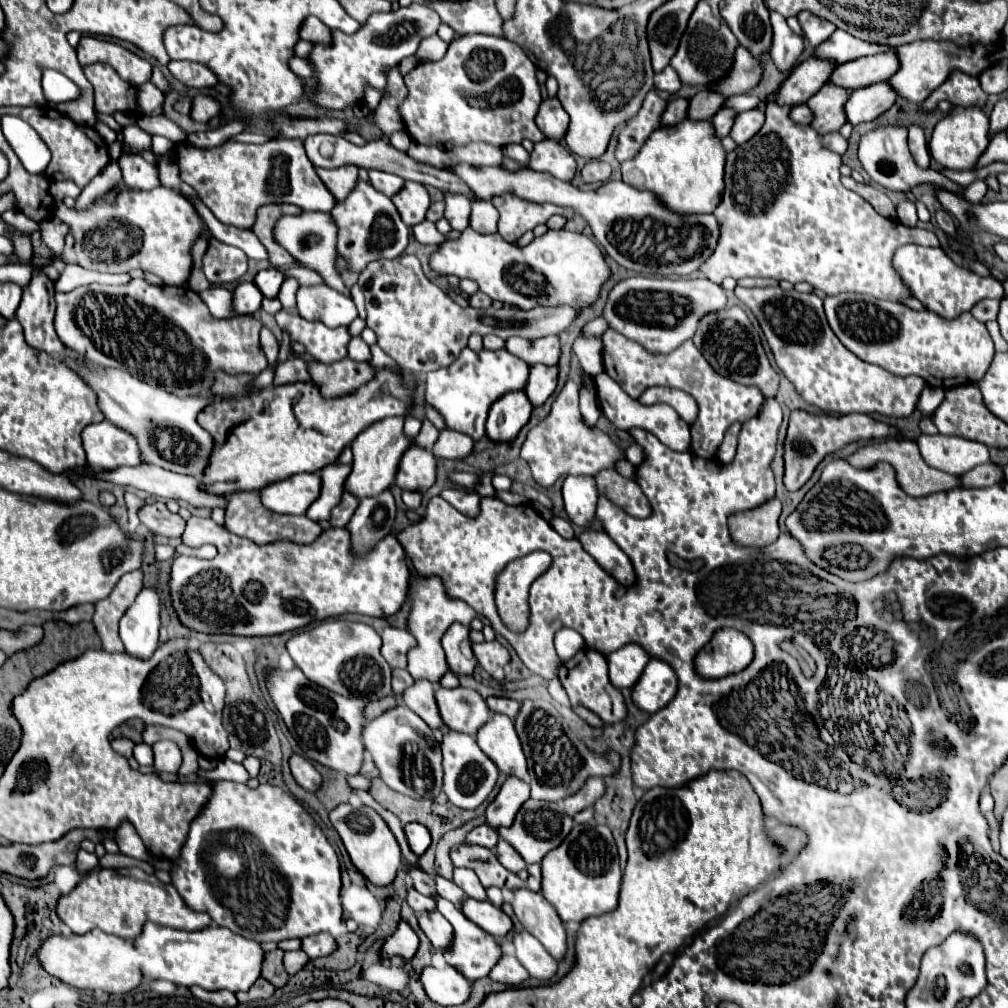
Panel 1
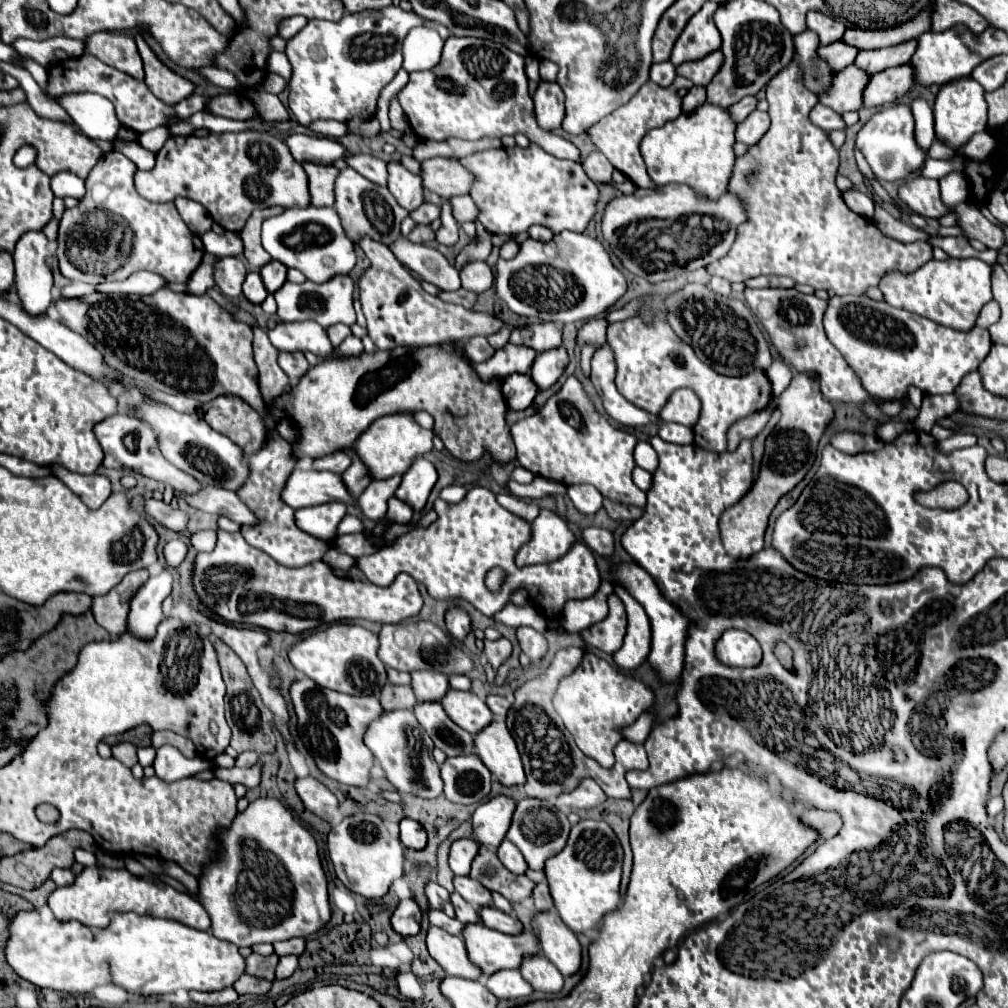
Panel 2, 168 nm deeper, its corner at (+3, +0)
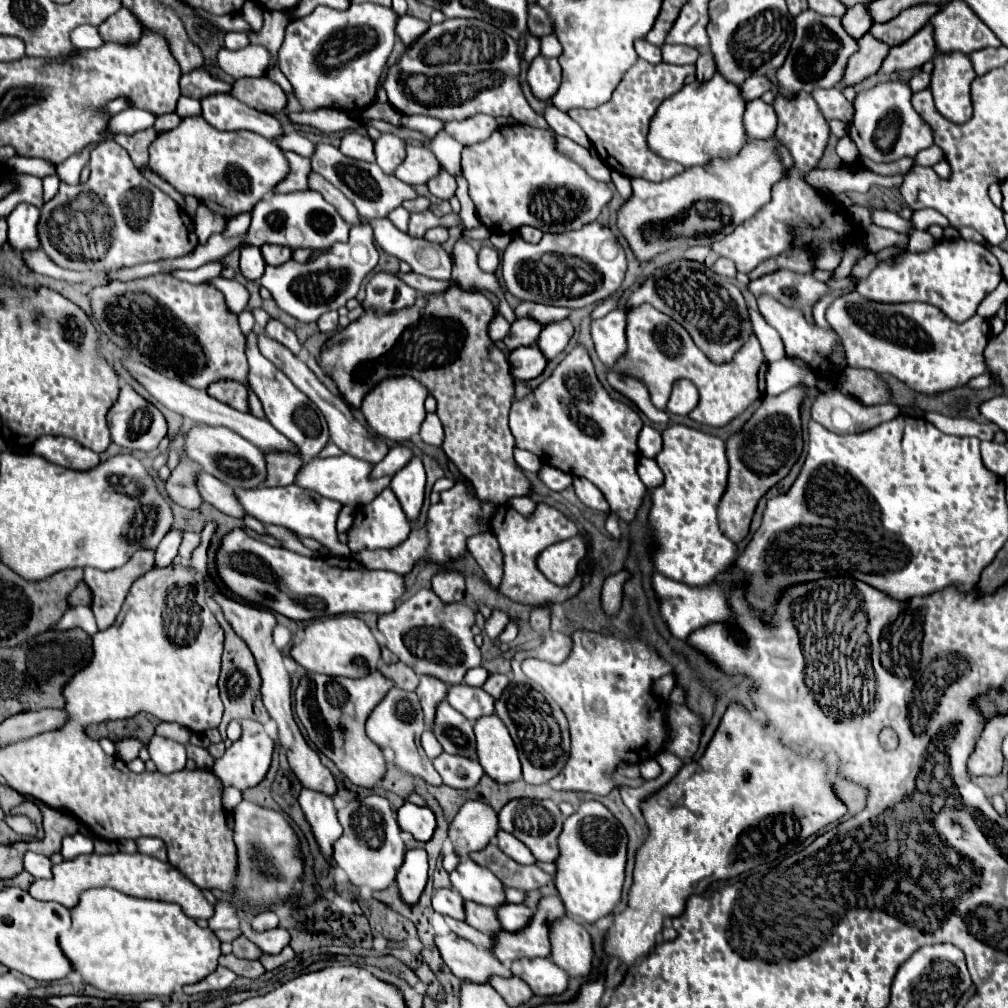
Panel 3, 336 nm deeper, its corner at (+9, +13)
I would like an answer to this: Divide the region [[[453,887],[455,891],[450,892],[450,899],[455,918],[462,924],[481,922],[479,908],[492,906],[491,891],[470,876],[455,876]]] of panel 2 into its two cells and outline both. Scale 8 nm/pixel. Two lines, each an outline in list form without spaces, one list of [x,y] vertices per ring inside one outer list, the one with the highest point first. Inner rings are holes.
[[[455,876],[453,887],[465,901],[468,901],[477,910],[492,906],[491,891],[470,876]]]
[[[456,890],[450,892],[450,899],[455,912],[455,918],[462,924],[477,924],[481,922],[481,916],[478,915],[479,910],[465,901]]]

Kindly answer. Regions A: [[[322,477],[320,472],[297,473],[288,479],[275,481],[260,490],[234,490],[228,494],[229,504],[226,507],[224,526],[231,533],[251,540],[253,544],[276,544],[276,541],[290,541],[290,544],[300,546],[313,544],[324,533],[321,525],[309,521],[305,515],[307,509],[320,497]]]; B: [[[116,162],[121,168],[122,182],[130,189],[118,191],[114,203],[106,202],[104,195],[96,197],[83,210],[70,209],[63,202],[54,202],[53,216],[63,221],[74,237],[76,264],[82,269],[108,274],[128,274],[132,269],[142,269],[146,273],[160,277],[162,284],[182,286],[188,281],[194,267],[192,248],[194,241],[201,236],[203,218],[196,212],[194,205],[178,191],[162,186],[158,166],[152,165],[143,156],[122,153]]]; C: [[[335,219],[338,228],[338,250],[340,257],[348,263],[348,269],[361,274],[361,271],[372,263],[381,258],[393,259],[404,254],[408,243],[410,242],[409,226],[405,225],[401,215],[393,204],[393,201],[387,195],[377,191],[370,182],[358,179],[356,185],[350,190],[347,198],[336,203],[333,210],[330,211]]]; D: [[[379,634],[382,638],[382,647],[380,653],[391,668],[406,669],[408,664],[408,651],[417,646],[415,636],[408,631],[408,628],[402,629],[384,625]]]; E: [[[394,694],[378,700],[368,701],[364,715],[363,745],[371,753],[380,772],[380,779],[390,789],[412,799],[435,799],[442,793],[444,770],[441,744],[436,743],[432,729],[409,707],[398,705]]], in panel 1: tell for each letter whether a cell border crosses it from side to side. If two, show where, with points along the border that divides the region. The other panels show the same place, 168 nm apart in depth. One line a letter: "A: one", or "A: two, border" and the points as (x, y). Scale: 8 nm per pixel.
A: two, border (260, 490), (260, 500), (266, 508), (280, 514), (304, 515)
B: two, border (161, 186), (156, 186), (149, 191), (129, 189)
C: one
D: one
E: two, border (395, 707), (385, 710), (366, 722)

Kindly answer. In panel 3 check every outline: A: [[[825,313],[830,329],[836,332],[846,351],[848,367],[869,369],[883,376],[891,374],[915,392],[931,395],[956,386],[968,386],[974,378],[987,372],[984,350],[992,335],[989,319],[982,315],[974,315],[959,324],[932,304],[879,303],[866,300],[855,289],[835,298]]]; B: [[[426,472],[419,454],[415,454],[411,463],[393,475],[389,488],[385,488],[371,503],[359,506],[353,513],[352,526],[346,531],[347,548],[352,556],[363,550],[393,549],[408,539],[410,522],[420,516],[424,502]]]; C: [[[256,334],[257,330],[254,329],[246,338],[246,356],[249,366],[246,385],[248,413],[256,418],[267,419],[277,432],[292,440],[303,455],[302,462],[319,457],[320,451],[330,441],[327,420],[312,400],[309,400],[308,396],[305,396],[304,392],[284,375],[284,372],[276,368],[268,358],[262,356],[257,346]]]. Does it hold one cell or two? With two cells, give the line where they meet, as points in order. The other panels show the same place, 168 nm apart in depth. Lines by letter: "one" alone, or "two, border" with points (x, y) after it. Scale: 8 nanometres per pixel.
A: one
B: two, border (389, 487), (399, 505), (409, 522)
C: two, border (247, 390), (253, 391), (259, 399), (265, 418)

